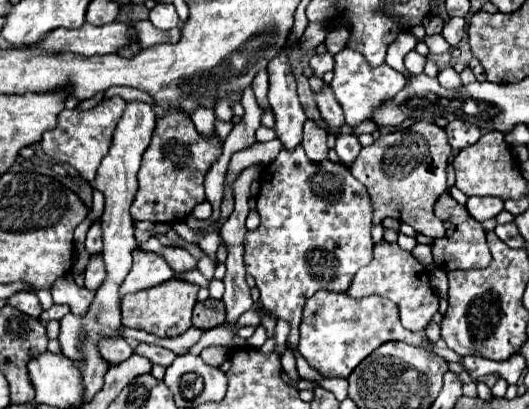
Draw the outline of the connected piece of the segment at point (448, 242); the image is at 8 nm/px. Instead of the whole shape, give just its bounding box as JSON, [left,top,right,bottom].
[433,192,491,272]

